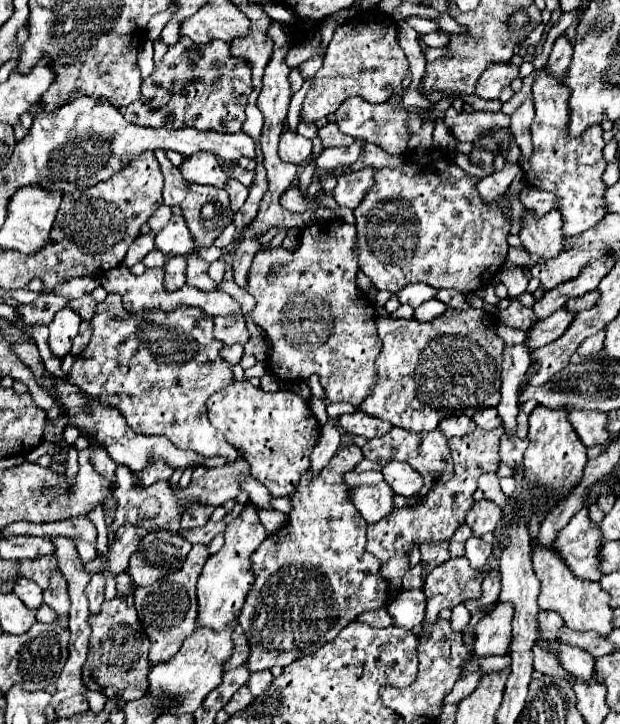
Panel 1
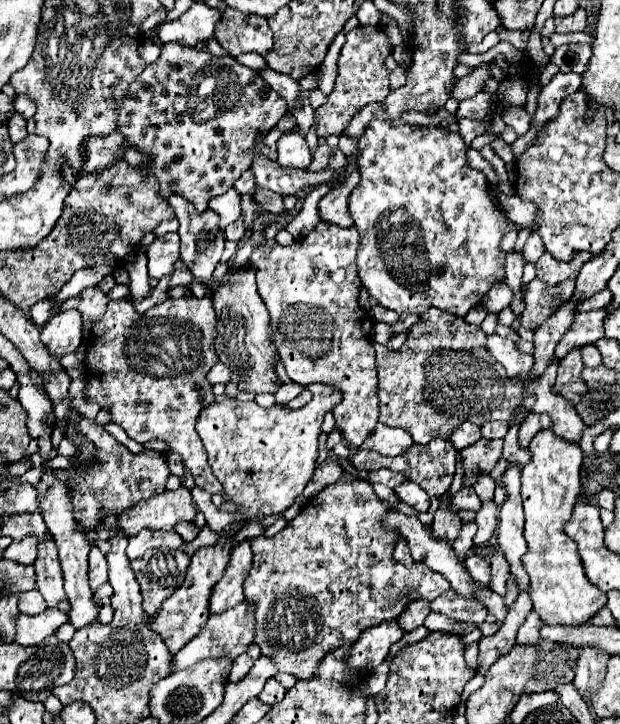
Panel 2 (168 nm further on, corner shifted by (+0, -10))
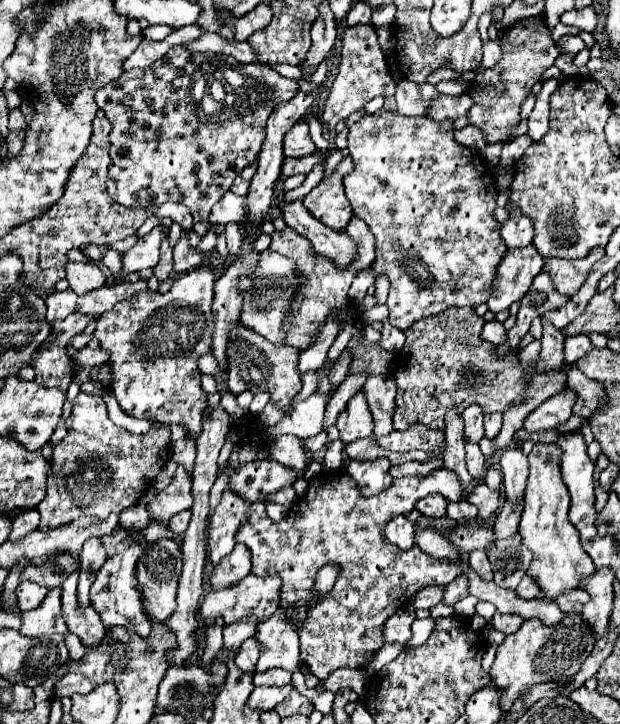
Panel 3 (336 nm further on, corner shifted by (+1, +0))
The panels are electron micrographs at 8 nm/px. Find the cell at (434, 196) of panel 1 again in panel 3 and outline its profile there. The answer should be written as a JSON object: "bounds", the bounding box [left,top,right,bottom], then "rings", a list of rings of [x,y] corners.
{"bounds":[344,109,506,329],"rings":[[[380,109],[372,115],[366,113],[350,127],[348,151],[356,167],[344,177],[344,189],[354,215],[362,219],[376,237],[372,271],[376,277],[386,275],[390,279],[386,301],[390,323],[398,329],[406,329],[414,321],[442,313],[448,307],[476,307],[486,303],[496,269],[506,253],[500,223],[494,219],[498,191],[484,159],[454,139],[452,121],[404,117],[388,109]]]}

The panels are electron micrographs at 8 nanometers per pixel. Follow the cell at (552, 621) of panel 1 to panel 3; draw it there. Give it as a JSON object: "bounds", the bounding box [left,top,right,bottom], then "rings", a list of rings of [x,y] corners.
{"bounds":[490,613,524,635],"rings":[[[496,613],[496,615],[492,617],[492,621],[490,621],[490,625],[492,625],[494,629],[498,629],[498,631],[502,631],[502,633],[506,633],[506,635],[516,633],[516,629],[520,629],[522,623],[524,623],[524,619],[522,619],[520,615],[500,615],[500,613]]]}

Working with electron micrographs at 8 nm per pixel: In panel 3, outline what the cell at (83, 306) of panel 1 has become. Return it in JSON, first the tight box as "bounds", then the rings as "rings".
{"bounds":[66,263,106,295],"rings":[[[68,263],[66,279],[70,283],[70,289],[78,295],[86,295],[106,285],[106,277],[102,275],[102,271],[96,265],[86,265],[86,263]]]}

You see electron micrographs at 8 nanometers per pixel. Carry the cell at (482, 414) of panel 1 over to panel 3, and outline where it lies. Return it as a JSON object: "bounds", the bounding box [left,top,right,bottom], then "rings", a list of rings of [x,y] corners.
{"bounds":[484,413,502,439],"rings":[[[486,413],[484,415],[484,429],[486,429],[486,437],[494,439],[496,433],[500,433],[502,427],[502,413]]]}

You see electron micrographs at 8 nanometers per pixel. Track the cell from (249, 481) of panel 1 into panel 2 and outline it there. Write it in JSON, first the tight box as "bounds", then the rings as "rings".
{"bounds":[85,293,223,495],"rings":[[[189,293],[181,299],[167,299],[165,303],[151,307],[143,315],[133,309],[133,303],[129,299],[109,301],[105,315],[97,319],[93,325],[85,367],[87,367],[89,401],[107,407],[111,411],[113,423],[121,425],[125,433],[137,443],[145,443],[151,439],[165,441],[171,451],[177,451],[183,457],[185,467],[191,471],[195,483],[201,489],[209,491],[211,495],[213,493],[223,495],[221,483],[217,483],[217,477],[209,471],[205,447],[201,447],[201,439],[197,439],[195,431],[195,421],[199,411],[215,401],[213,387],[207,381],[209,369],[217,363],[217,353],[213,349],[217,335],[215,327],[217,319],[209,295],[195,297],[193,293]]]}

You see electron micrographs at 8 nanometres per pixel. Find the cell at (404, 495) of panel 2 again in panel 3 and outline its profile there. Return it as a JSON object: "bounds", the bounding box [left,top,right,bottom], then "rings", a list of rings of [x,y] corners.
{"bounds":[416,493,448,517],"rings":[[[432,493],[428,497],[422,497],[416,503],[416,509],[422,511],[426,517],[444,517],[446,515],[446,505],[448,505],[448,501],[442,495]]]}

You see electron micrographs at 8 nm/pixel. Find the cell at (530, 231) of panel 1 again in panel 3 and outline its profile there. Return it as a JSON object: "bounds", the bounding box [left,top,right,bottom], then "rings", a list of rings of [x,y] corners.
{"bounds":[544,249,604,295],"rings":[[[592,249],[592,253],[588,253],[588,257],[584,257],[580,261],[550,257],[544,261],[544,271],[550,273],[550,277],[560,293],[574,295],[580,289],[580,285],[586,281],[592,265],[600,257],[604,257],[604,249]]]}

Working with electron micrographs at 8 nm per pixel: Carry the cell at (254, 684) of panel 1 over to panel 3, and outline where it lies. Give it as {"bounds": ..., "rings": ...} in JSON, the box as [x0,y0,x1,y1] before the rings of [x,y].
{"bounds":[254,669,292,685],"rings":[[[268,669],[266,673],[254,675],[254,685],[288,685],[292,683],[292,673],[284,669]]]}

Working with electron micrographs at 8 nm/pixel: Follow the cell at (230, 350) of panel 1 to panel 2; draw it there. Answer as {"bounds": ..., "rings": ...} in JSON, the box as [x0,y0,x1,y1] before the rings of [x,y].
{"bounds":[207,361,229,385],"rings":[[[221,361],[217,365],[213,365],[213,369],[207,373],[207,381],[211,385],[217,385],[217,383],[229,383],[229,367],[225,367]]]}

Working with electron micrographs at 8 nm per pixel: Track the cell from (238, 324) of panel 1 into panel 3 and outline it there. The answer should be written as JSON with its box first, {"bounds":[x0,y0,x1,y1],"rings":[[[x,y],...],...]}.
{"bounds":[228,321,300,409],"rings":[[[240,321],[232,325],[232,337],[228,337],[228,389],[232,393],[242,393],[250,389],[252,393],[268,391],[272,401],[280,409],[288,409],[292,397],[300,391],[300,375],[298,375],[298,351],[284,345],[272,345],[264,341],[252,329],[244,329]]]}

